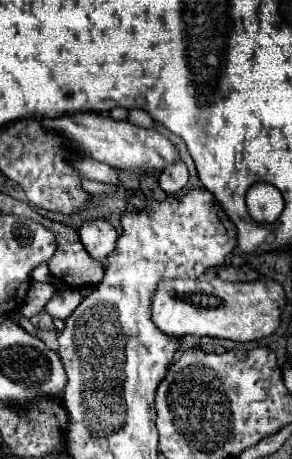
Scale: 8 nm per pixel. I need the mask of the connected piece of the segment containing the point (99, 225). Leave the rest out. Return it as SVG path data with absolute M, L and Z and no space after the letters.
M92 220L80 228L80 240L94 260L104 262L114 252L118 234L108 220Z

